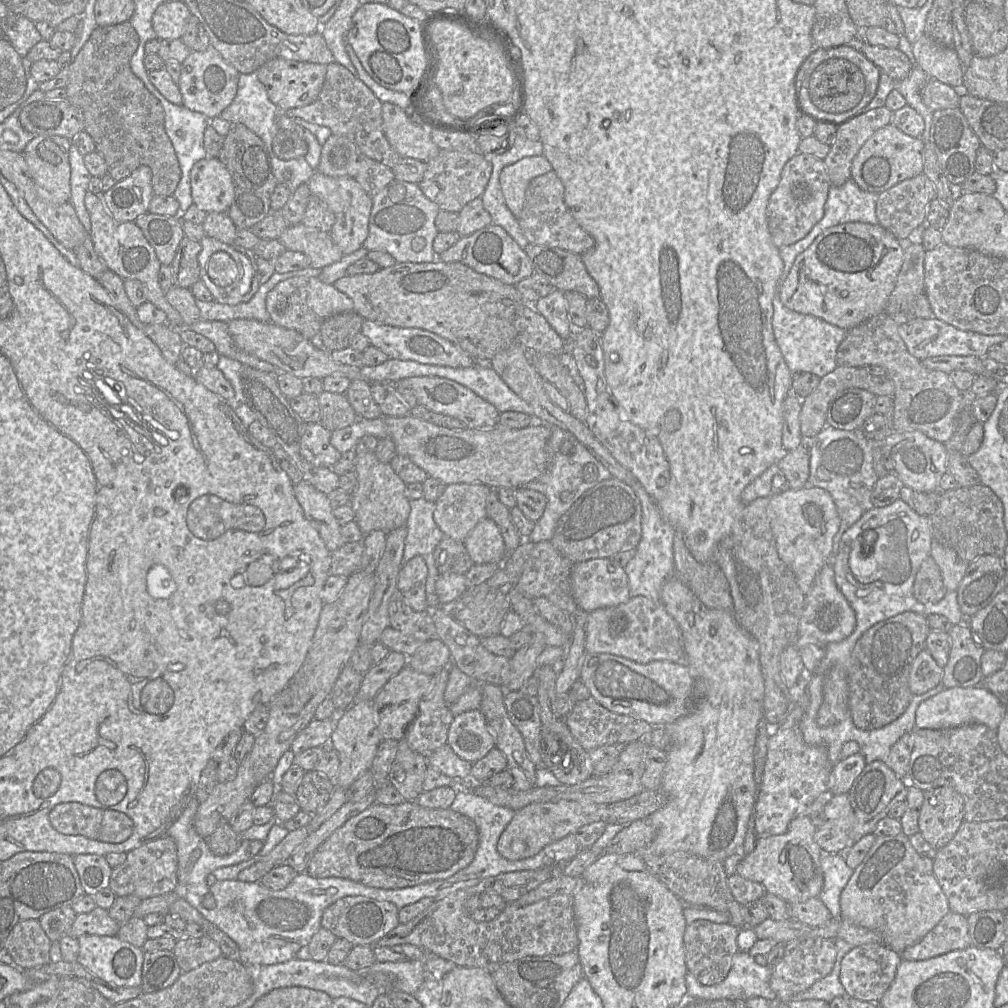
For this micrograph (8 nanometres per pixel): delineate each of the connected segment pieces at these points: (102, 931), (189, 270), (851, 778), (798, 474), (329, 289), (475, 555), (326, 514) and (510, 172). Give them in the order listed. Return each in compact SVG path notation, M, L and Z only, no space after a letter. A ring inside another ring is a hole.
M96 906L92 911L88 913L76 915L73 924L68 931L68 935L74 938L79 938L82 935L117 936L120 925L120 923L109 916L107 910Z
M183 237L171 264L173 286L191 288L200 280L198 255L201 249L200 241Z
M861 753L840 760L833 766L828 778L830 794L838 795L848 793L866 765L865 758Z
M801 444L792 451L784 450L784 455L777 465L791 489L805 487L809 477L809 447Z
M318 277L308 279L308 306L320 319L331 315L354 311L353 301L333 284L326 284Z
M488 516L468 534L464 546L474 564L502 564L507 558L502 534Z
M304 480L294 484L294 494L305 518L318 531L328 550L340 548L344 544L342 526L333 514L328 495Z
M544 155L524 157L501 170L501 190L508 209L516 219L522 211L530 181L551 170L552 166Z

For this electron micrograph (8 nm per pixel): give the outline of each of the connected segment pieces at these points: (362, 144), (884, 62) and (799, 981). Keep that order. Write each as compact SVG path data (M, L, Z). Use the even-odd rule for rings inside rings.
M338 62L327 65L326 77L318 98L311 104L285 111L290 117L300 117L313 124L326 126L336 135L352 141L367 157L393 168L400 155L391 147L382 128L382 102L357 75Z
M862 38L852 44L896 82L906 78L913 68L908 57L898 48L873 46Z
M799 937L785 944L785 954L773 967L770 987L780 1001L794 999L833 970L837 955L834 940L821 937Z

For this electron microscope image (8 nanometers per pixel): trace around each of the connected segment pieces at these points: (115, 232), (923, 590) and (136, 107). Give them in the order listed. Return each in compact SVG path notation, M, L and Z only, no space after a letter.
M90 191L85 195L85 207L90 216L90 238L97 255L107 265L108 270L119 275L122 279L140 281L147 289L148 302L165 312L168 325L178 329L182 324L181 315L167 301L164 291L159 284L159 270L161 263L156 256L153 247L145 238L142 230L135 222L121 222L115 220L107 211L101 195L95 195Z
M929 556L921 564L914 580L914 597L922 604L938 603L948 592L943 583L940 569Z
M129 21L109 26L97 26L91 33L89 39L78 52L76 58L69 66L68 82L65 86L66 99L78 107L84 116L84 130L92 137L96 151L99 152L106 163L107 173L116 181L121 181L128 177L139 166L147 165L152 171L152 191L154 195L170 196L173 195L181 179L181 168L176 156L176 152L164 128L164 109L161 102L149 92L141 79L139 79L131 70L130 60L137 50L139 44L139 36Z

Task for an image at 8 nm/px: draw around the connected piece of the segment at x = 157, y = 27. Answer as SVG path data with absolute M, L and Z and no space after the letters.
M165 1L154 12L152 27L158 40L181 39L192 14L183 1Z

